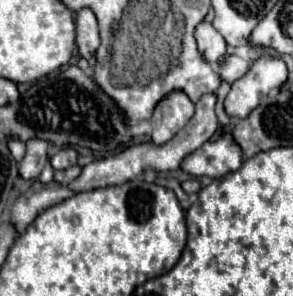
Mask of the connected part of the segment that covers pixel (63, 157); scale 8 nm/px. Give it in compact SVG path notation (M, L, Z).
M63 148L51 158L53 170L65 170L65 168L69 168L73 164L77 164L77 152L73 148Z

